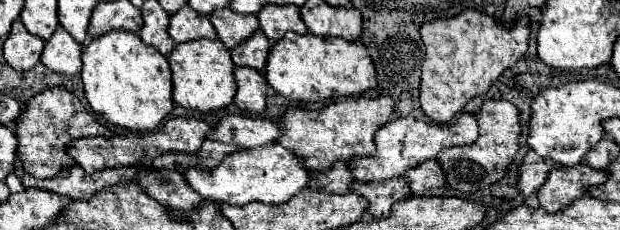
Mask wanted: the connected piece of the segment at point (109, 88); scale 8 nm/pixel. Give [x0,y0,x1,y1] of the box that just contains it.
[82,31,172,131]

